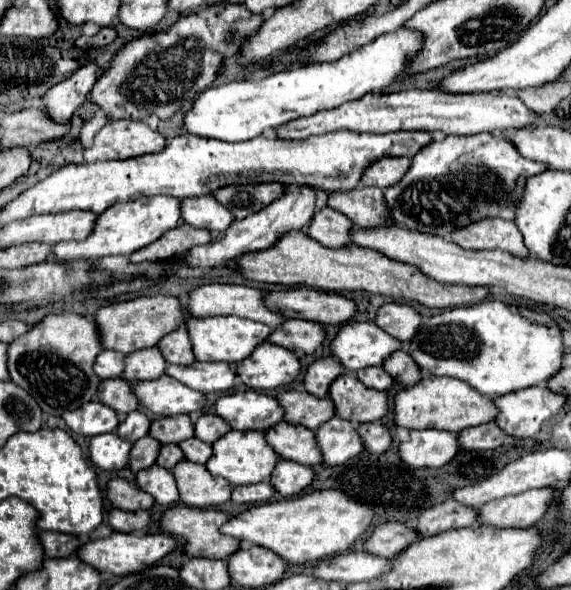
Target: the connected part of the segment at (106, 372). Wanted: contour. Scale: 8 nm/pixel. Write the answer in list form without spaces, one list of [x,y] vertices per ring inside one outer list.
[[[104,350],[96,364],[94,364],[94,372],[106,380],[106,378],[118,378],[124,372],[124,354],[122,352],[114,352],[114,350]]]

